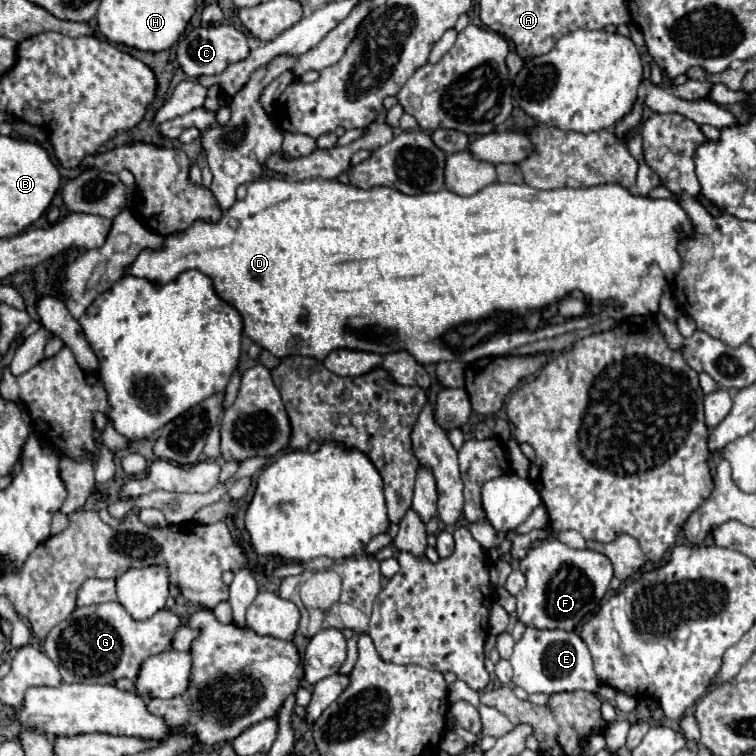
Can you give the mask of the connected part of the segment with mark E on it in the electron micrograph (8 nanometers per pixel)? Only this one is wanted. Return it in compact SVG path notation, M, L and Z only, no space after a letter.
M526 628L520 642L516 642L510 664L514 668L512 682L520 688L524 688L528 694L544 692L544 694L556 694L556 692L572 692L572 690L586 690L596 692L600 688L600 680L596 678L596 672L592 668L592 658L588 652L588 646L582 642L582 638L576 632L566 630L536 630Z

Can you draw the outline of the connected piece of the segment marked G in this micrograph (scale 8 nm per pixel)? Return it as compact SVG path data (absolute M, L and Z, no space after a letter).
M106 602L106 604L92 604L76 608L66 620L56 624L44 640L46 656L60 668L60 676L68 684L112 684L120 678L136 680L140 664L154 654L160 654L170 648L176 630L180 628L180 618L170 610L160 610L148 620L134 620L120 602Z

